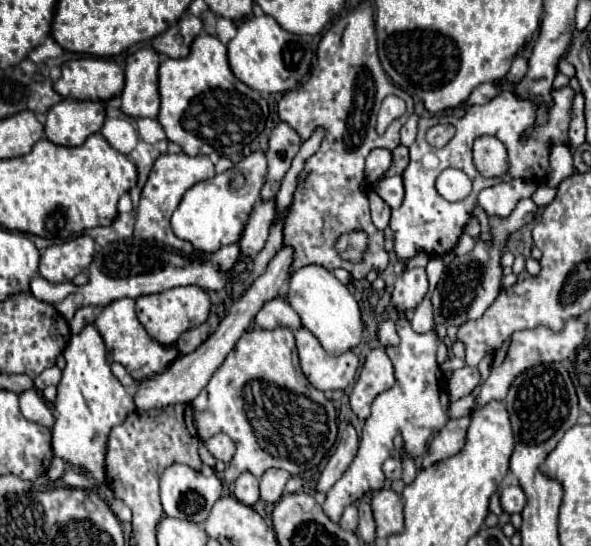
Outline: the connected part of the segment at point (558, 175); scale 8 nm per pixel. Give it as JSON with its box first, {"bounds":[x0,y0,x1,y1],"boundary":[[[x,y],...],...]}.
{"bounds":[541,145,575,185],"boundary":[[[555,145],[551,149],[551,165],[549,165],[549,171],[547,171],[547,177],[541,181],[545,185],[559,185],[563,179],[571,177],[575,171],[573,167],[573,157],[571,157],[571,151],[567,145]]]}

